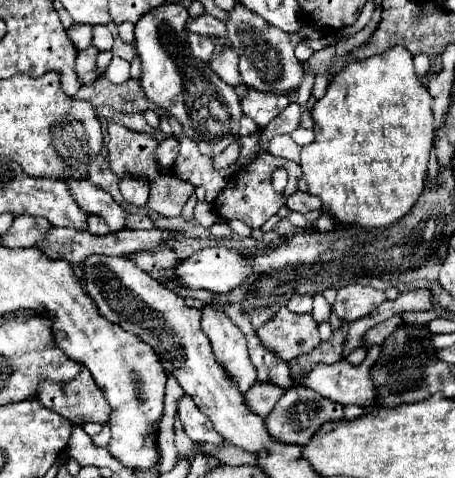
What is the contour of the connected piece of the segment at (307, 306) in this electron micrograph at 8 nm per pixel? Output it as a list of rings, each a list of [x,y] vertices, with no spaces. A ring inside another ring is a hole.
[[[295,294],[293,298],[287,300],[287,308],[291,312],[311,312],[311,306],[313,306],[313,300],[311,300],[311,294]]]

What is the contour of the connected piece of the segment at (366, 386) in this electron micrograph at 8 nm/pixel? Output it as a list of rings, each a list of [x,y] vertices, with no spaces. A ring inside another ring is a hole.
[[[372,346],[368,352],[363,364],[351,366],[345,360],[339,360],[335,364],[315,364],[315,368],[311,372],[303,372],[299,374],[299,384],[315,390],[317,394],[321,394],[323,398],[329,398],[333,402],[339,402],[343,406],[347,404],[357,404],[357,406],[371,406],[375,402],[375,388],[371,386],[371,378],[369,378],[369,368],[376,362],[381,351],[381,346]]]

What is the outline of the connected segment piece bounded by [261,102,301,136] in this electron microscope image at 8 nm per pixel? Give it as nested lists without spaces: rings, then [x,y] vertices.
[[[291,102],[279,116],[275,116],[261,132],[275,132],[277,134],[285,134],[285,132],[293,132],[299,126],[299,116],[301,116],[301,108],[297,102]]]

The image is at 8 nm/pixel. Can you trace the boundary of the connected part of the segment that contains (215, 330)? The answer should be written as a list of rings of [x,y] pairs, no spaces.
[[[203,306],[201,314],[203,314],[203,332],[211,340],[215,358],[237,382],[239,392],[245,394],[257,382],[257,372],[249,360],[247,340],[243,338],[243,332],[225,314],[209,306]]]

